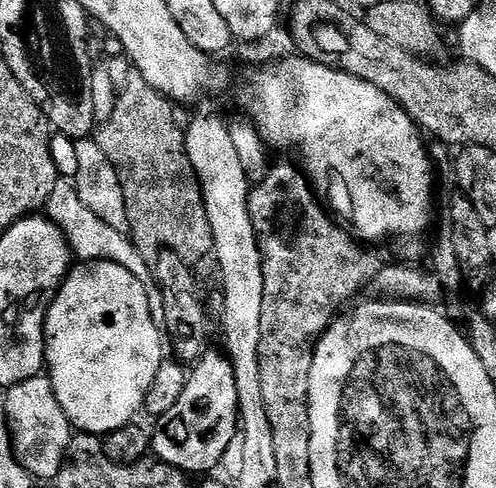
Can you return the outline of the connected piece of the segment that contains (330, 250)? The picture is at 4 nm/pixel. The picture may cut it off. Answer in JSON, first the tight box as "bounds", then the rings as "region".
{"bounds":[248,161,385,465],"region":[[[283,161],[280,165],[275,163],[270,166],[264,179],[250,190],[248,201],[256,235],[259,237],[260,257],[264,267],[259,353],[261,392],[265,412],[273,429],[273,446],[277,461],[283,461],[283,465],[311,465],[309,371],[314,351],[332,321],[336,320],[337,314],[344,308],[342,305],[350,297],[357,296],[359,289],[365,288],[366,285],[368,288],[369,283],[374,282],[375,276],[385,264],[385,258],[375,250],[378,248],[368,247],[356,240],[328,212],[324,202],[319,202],[315,196],[316,190],[302,168],[298,164],[290,165],[289,162]]]}

